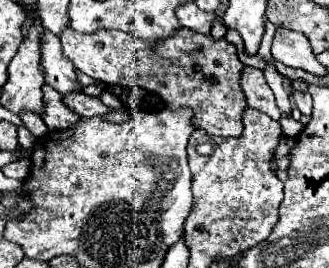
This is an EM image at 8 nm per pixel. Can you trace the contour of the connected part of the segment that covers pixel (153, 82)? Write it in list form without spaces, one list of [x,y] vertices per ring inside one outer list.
[[[69,26],[61,32],[61,46],[67,58],[73,62],[77,70],[83,74],[113,86],[143,86],[163,98],[169,110],[177,110],[181,106],[189,106],[195,112],[195,126],[207,130],[211,136],[223,136],[223,138],[235,138],[243,132],[243,110],[247,108],[245,94],[239,88],[239,78],[243,72],[243,62],[237,58],[237,50],[227,40],[213,40],[213,36],[197,34],[193,30],[181,28],[175,36],[165,38],[159,42],[157,50],[151,50],[145,42],[139,38],[121,32],[121,30],[97,30],[95,34],[77,34]]]

